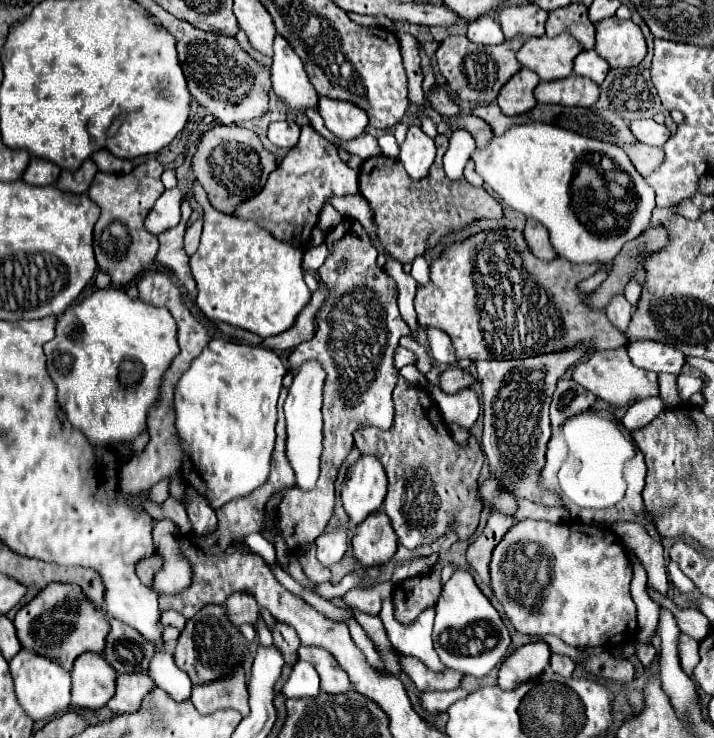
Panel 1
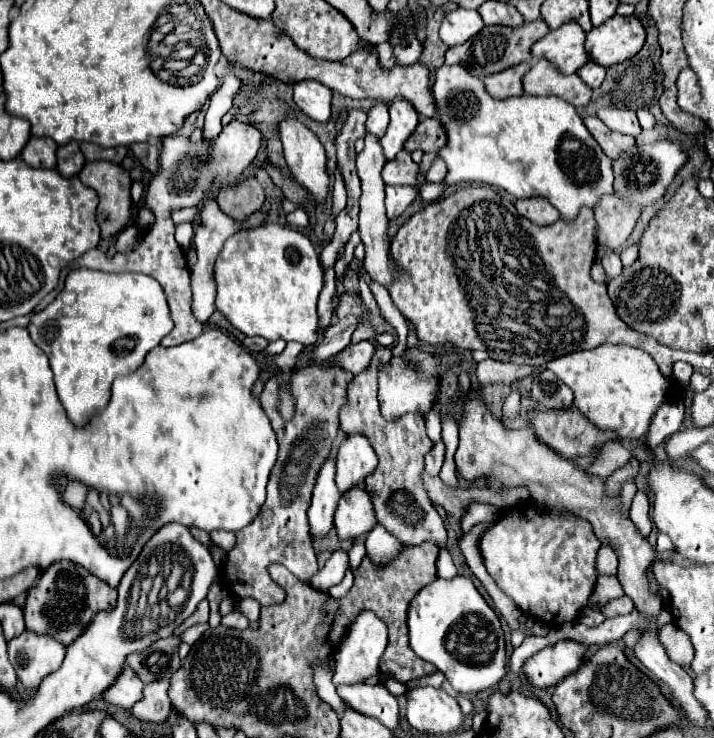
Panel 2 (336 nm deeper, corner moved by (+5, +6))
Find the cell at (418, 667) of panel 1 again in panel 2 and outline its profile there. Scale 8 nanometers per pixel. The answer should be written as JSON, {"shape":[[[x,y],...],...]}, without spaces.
{"shape":[[[383,679],[381,685],[383,685],[391,695],[395,695],[395,697],[399,697],[399,695],[403,695],[403,693],[407,691],[407,685],[403,685],[403,683],[395,681],[395,679]]]}

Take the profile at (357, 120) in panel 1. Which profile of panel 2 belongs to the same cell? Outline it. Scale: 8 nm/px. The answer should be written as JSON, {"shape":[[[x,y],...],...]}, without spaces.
{"shape":[[[303,81],[293,85],[295,105],[315,121],[327,121],[331,115],[331,89],[319,81]]]}

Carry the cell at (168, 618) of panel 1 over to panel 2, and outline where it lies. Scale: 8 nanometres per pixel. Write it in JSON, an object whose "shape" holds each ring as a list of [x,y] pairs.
{"shape":[[[205,623],[205,625],[195,625],[195,627],[189,627],[183,635],[181,635],[181,641],[183,643],[187,643],[187,645],[193,645],[205,631],[209,629],[209,625]]]}

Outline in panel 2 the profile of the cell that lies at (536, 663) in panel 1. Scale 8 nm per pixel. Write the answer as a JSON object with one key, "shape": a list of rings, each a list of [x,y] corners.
{"shape":[[[559,641],[551,647],[545,647],[543,651],[529,657],[523,665],[523,673],[529,677],[529,681],[543,689],[557,685],[567,675],[575,673],[585,657],[587,647],[577,641]]]}

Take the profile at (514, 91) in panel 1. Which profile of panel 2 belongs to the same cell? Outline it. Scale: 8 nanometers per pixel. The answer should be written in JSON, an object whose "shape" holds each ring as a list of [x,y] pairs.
{"shape":[[[521,63],[515,67],[509,67],[507,71],[499,71],[495,75],[489,75],[485,81],[485,87],[491,97],[495,99],[507,99],[515,95],[523,95],[521,79],[531,69],[531,63]]]}

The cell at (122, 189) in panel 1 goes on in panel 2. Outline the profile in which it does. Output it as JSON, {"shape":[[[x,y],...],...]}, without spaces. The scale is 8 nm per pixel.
{"shape":[[[93,161],[93,163],[85,163],[83,171],[79,171],[79,179],[97,191],[99,195],[99,207],[97,207],[97,223],[101,227],[101,237],[113,237],[117,235],[123,227],[127,227],[131,223],[133,217],[133,201],[129,195],[131,189],[131,179],[129,173],[121,167],[115,165],[111,161]]]}

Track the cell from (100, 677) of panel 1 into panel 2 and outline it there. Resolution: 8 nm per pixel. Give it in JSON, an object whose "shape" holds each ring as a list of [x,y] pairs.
{"shape":[[[129,667],[119,675],[119,679],[115,681],[115,685],[111,689],[107,689],[105,699],[111,705],[117,705],[121,709],[131,709],[143,695],[143,683],[141,679],[135,675],[135,671],[131,671]]]}

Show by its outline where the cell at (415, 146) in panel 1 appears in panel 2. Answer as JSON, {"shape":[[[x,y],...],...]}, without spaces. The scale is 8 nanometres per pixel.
{"shape":[[[407,99],[391,101],[389,115],[391,115],[391,123],[387,127],[387,133],[379,139],[387,161],[391,161],[403,149],[403,143],[415,131],[419,121],[417,111],[411,107],[411,103],[407,103]]]}

